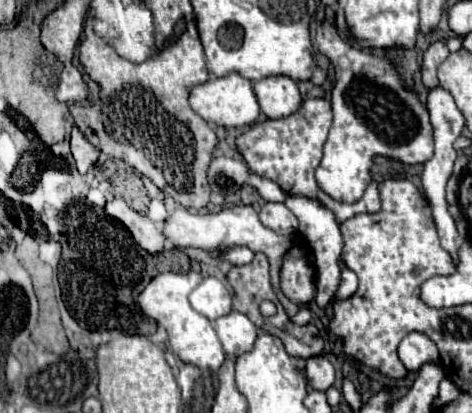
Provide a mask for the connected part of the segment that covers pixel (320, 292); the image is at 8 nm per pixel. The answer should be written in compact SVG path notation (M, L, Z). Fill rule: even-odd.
M287 196L285 206L297 216L299 220L299 232L303 232L315 252L315 266L317 266L317 294L315 302L319 308L327 308L329 302L333 300L337 286L339 286L339 276L341 276L341 266L339 266L339 254L343 248L343 238L339 232L339 224L335 222L335 216L331 210L327 210L323 204L305 198L305 196Z

